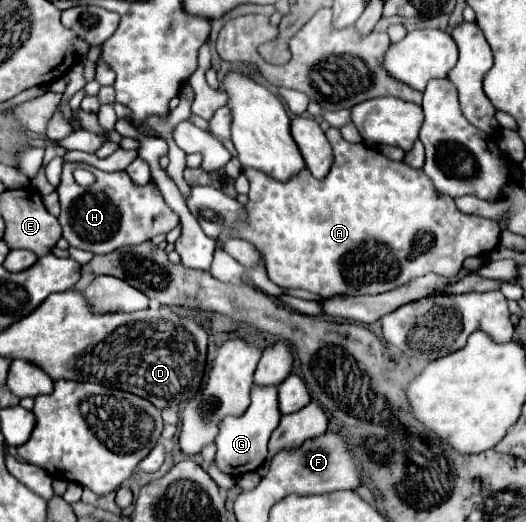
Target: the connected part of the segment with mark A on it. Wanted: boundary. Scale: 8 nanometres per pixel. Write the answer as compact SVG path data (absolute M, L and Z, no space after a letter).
M331 127L325 135L333 149L333 165L321 181L309 171L299 171L289 181L277 181L257 169L243 169L243 175L251 185L249 201L245 203L247 217L225 229L219 237L219 241L225 241L225 237L239 235L253 243L265 255L269 279L279 287L305 289L319 297L359 295L355 291L385 293L389 289L361 287L395 289L427 273L455 277L467 257L489 255L499 245L499 225L479 215L461 213L449 195L435 189L423 169L413 169L403 161L389 161L377 149L363 143L347 143L339 129Z

